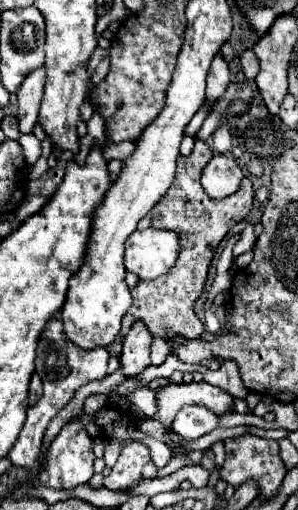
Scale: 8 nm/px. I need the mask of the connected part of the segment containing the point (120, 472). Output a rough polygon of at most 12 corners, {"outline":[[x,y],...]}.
{"outline":[[125,444],[111,474],[109,490],[127,488],[141,478],[149,460],[147,446]]}

